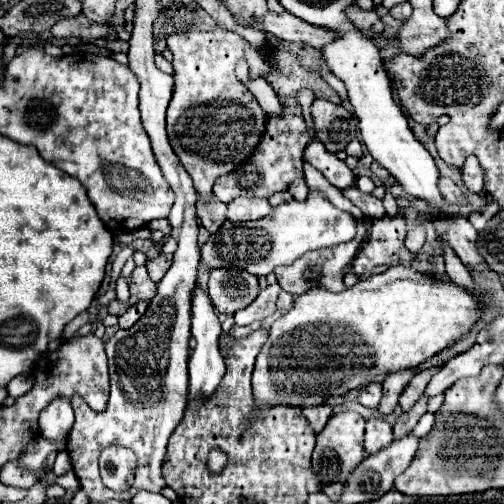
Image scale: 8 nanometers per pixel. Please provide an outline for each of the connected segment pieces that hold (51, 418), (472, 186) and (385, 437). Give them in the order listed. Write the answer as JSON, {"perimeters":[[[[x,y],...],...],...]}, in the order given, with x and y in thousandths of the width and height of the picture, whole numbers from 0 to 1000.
{"perimeters":[[[[111,790],[79,817],[79,861],[107,881],[131,881],[135,857],[147,841],[147,813],[139,794]]],[[[929,310],[925,313],[921,333],[917,333],[917,349],[921,349],[921,361],[925,361],[933,381],[956,385],[956,373],[960,373],[960,333],[944,317],[944,310]]],[[[762,829],[726,833],[726,873],[722,873],[726,901],[750,897],[754,889],[762,889],[762,881],[774,881],[778,869],[782,869],[778,841],[770,841]]]]}

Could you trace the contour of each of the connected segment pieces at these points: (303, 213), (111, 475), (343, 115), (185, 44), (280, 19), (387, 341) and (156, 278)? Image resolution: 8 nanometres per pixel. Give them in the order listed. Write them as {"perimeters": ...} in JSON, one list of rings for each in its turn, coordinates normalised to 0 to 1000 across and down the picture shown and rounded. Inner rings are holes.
{"perimeters":[[[[611,385],[603,401],[571,401],[540,413],[544,429],[524,433],[524,437],[496,437],[496,440],[452,440],[452,472],[444,460],[429,460],[397,488],[397,508],[401,508],[401,528],[421,536],[421,532],[472,532],[488,536],[504,548],[528,548],[536,544],[548,528],[560,524],[579,524],[587,512],[599,504],[690,480],[706,464],[706,433],[694,429],[690,421],[679,421],[663,413],[639,385]]],[[[214,885],[198,901],[198,944],[210,968],[242,976],[266,960],[270,905],[246,885]]],[[[623,198],[619,234],[631,262],[631,278],[655,302],[683,298],[706,270],[706,230],[683,214],[683,206],[659,206],[651,198]]],[[[429,56],[417,63],[389,63],[389,60],[349,63],[349,67],[333,71],[333,99],[345,107],[345,171],[349,171],[349,183],[337,198],[333,230],[329,230],[329,246],[333,246],[329,258],[333,258],[337,290],[349,302],[349,310],[357,313],[361,329],[381,349],[393,389],[421,393],[425,389],[421,369],[425,369],[429,353],[464,341],[492,310],[504,306],[504,298],[516,286],[516,274],[524,270],[528,246],[532,246],[528,222],[520,218],[520,210],[512,206],[504,187],[464,147],[464,131],[488,115],[488,107],[484,107],[488,79],[472,67],[464,67],[460,60],[440,60],[440,56]],[[429,222],[468,222],[468,238],[440,242],[429,234]]],[[[532,24],[524,32],[524,60],[540,63],[544,71],[552,71],[567,83],[615,87],[623,95],[643,95],[647,87],[655,87],[659,79],[667,79],[675,71],[675,63],[667,63],[659,56],[611,48],[607,40],[575,28],[575,24],[563,24],[556,32]]],[[[778,528],[758,544],[738,544],[726,556],[679,575],[655,579],[639,567],[623,567],[583,591],[579,611],[560,623],[540,647],[524,690],[516,694],[500,746],[504,813],[540,810],[548,802],[571,802],[587,810],[631,806],[651,786],[683,786],[698,770],[718,770],[738,754],[766,746],[778,734],[825,730],[841,714],[897,687],[917,663],[925,663],[952,627],[952,591],[933,587],[925,575],[857,556],[817,532]]],[[[317,504],[317,508],[302,512],[302,516],[290,516],[290,532],[294,532],[294,544],[298,544],[302,560],[317,560],[321,556],[321,548],[337,532],[337,520],[341,520],[337,504]]]]}

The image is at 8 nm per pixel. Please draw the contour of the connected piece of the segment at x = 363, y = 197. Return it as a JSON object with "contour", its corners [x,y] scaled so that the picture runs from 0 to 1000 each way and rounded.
{"contour":[[[706,369],[683,373],[683,377],[675,377],[675,381],[679,381],[702,409],[710,409],[726,433],[762,433],[762,429],[766,429],[762,405],[758,405],[758,397],[750,397],[746,389],[722,385],[722,381],[714,381]]]}

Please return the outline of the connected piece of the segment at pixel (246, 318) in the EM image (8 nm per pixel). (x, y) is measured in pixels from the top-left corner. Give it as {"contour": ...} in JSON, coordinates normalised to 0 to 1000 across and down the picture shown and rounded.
{"contour":[[[528,567],[492,611],[464,623],[464,635],[472,635],[472,647],[492,647],[508,635],[524,635],[536,623],[544,623],[552,579],[556,579],[552,567]]]}

